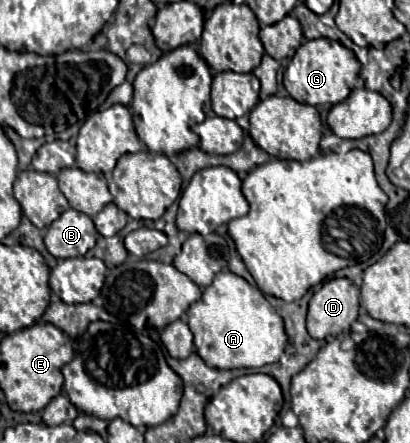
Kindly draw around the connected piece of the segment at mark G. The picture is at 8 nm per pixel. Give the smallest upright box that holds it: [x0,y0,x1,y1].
[283,38,361,106]

